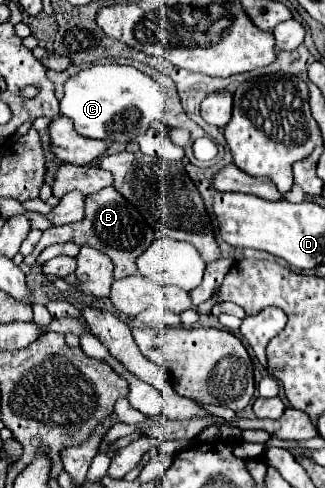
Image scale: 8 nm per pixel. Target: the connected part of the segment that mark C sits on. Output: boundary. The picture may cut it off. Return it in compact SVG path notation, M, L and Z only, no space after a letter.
M93 64L65 82L61 114L73 120L73 128L85 138L127 144L149 126L163 120L165 92L147 74L123 64Z

